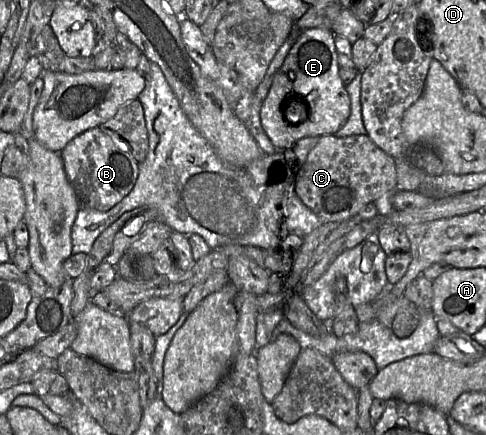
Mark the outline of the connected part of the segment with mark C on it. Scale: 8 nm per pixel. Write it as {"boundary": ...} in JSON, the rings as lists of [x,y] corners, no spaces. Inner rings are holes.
{"boundary":[[[367,134],[319,137],[306,162],[295,175],[295,193],[322,223],[355,217],[368,203],[388,192],[396,192],[396,161],[381,150]]]}

